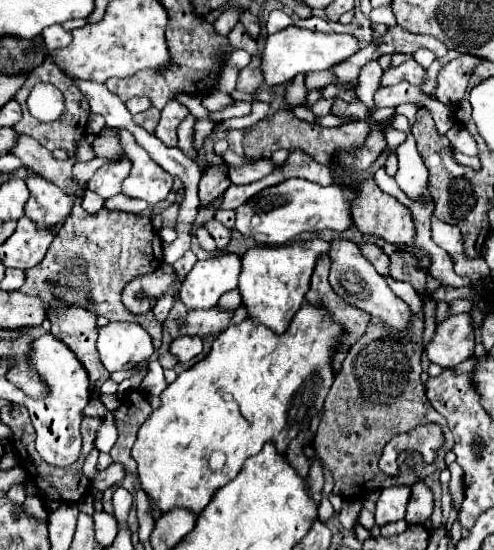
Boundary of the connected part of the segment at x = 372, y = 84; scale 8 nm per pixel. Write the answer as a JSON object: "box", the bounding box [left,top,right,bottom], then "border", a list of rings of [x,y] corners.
{"box":[355,61,383,113],"border":[[[371,61],[361,69],[361,75],[359,75],[359,81],[357,81],[357,87],[355,87],[357,97],[369,107],[371,113],[377,111],[377,107],[373,103],[373,93],[379,89],[381,77],[383,77],[383,69],[379,67],[377,61]]]}

